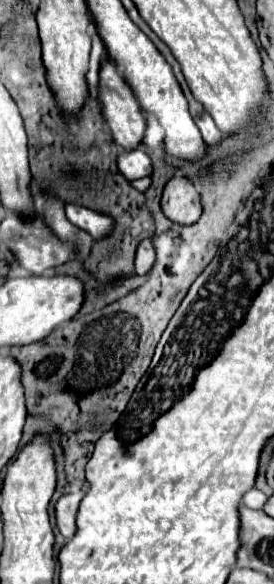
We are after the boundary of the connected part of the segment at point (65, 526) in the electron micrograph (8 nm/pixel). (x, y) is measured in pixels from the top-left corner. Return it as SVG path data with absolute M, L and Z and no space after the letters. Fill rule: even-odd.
M69 493L69 495L63 495L55 505L57 527L65 539L71 539L75 535L75 529L77 529L75 515L77 515L81 499L83 499L83 493Z

